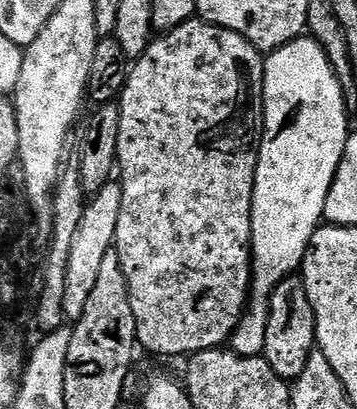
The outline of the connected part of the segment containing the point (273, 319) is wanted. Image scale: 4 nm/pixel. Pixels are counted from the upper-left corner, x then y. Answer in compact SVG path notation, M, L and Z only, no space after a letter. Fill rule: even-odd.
M300 274L288 275L278 285L269 298L269 320L267 321L267 341L263 357L275 369L279 378L292 381L303 373L309 358L317 347L317 318L311 309L311 297L307 297L305 282Z

